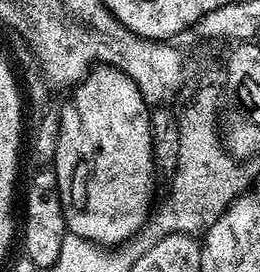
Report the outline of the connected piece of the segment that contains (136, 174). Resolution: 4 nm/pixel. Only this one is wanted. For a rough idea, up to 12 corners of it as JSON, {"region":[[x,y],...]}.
{"region":[[98,65],[59,110],[69,234],[102,248],[154,205],[151,106]]}

